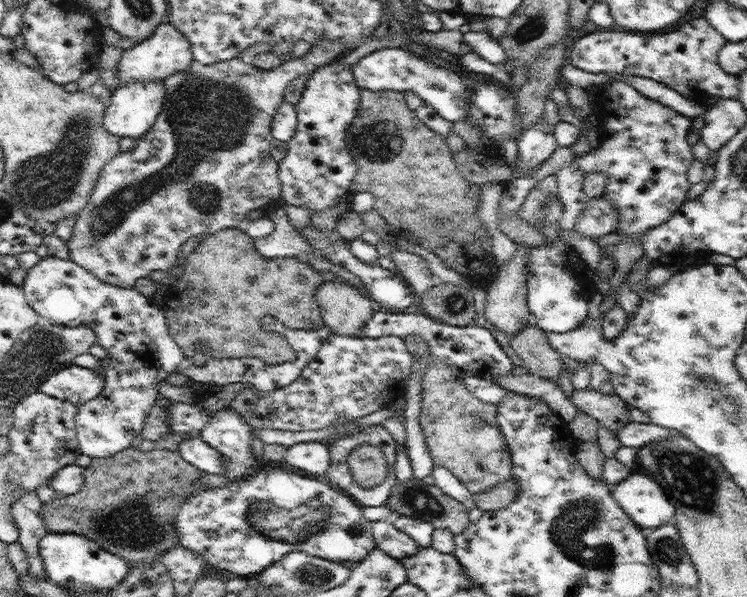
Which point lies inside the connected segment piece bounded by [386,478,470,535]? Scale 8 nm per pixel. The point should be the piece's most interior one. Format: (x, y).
(414, 498)

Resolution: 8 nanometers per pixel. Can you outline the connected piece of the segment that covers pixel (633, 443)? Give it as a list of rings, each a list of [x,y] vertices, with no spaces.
[[[630,421],[616,432],[616,438],[622,446],[640,449],[650,442],[666,442],[668,438],[672,438],[672,432],[672,429],[664,429],[652,422],[647,424]]]

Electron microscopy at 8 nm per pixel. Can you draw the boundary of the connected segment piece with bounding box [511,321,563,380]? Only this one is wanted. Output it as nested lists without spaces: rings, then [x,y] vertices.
[[[533,321],[511,340],[511,348],[524,362],[528,373],[548,380],[558,380],[563,370],[562,358],[551,345],[545,331]]]

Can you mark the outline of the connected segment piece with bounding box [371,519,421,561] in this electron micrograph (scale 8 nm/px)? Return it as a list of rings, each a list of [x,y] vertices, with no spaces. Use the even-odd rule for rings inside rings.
[[[392,519],[374,521],[371,529],[375,544],[394,559],[402,561],[421,550],[412,537],[394,526]]]

